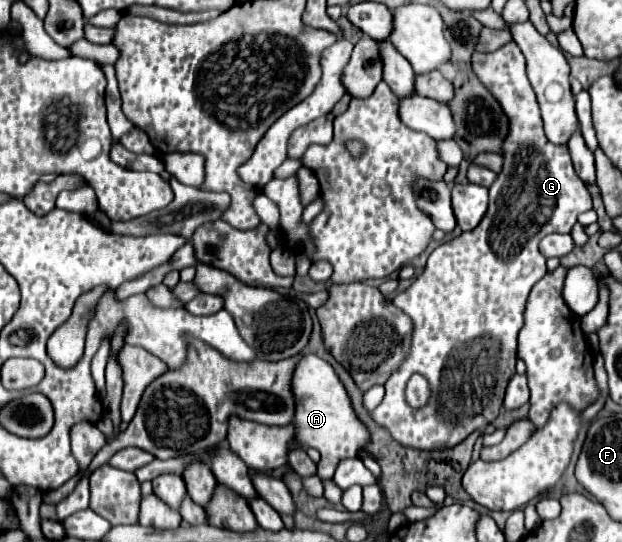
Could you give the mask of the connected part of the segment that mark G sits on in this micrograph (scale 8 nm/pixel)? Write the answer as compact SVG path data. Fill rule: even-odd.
M509 41L507 45L503 45L501 49L493 51L493 53L475 53L473 59L471 59L471 65L473 65L473 71L475 75L481 79L481 83L489 89L489 93L501 103L507 119L509 119L509 135L505 137L505 147L501 147L501 153L503 153L503 169L501 173L497 175L497 179L493 181L493 187L489 187L489 209L485 213L485 217L481 219L481 223L473 229L473 231L467 231L467 233L461 233L459 237L447 241L447 243L441 243L427 259L427 265L423 269L423 273L405 289L405 291L399 291L395 297L393 297L393 303L405 311L411 319L413 319L413 343L411 343L411 353L409 357L403 361L403 365L399 365L397 371L391 373L389 381L385 383L385 399L383 403L371 411L371 419L381 425L383 429L387 429L391 433L391 437L405 445L405 447L413 447L413 449L447 449L447 447L455 447L457 443L461 443L467 435L471 435L473 431L477 429L483 429L485 425L489 425L491 421L497 419L499 411L501 411L501 405L503 405L503 397L505 397L505 387L509 383L509 379L515 375L515 361L517 361L517 333L519 329L523 327L523 311L525 311L525 303L527 303L527 295L531 291L531 287L547 273L547 267L545 267L545 257L539 253L539 241L549 235L549 233L569 233L573 229L573 225L577 223L577 217L579 213L583 211L589 211L593 207L591 203L591 195L585 187L585 183L577 177L575 169L573 169L573 163L571 163L571 155L569 155L569 149L567 147L557 147L553 145L545 133L543 133L543 121L541 121L541 113L539 113L539 105L537 105L537 99L535 99L535 91L527 79L527 71L525 71L525 57L521 53L521 49L517 47L515 41ZM413 373L419 373L423 375L427 381L429 381L429 387L431 387L431 397L427 401L425 407L421 409L413 409L407 401L405 401L405 385L409 381L409 377Z

